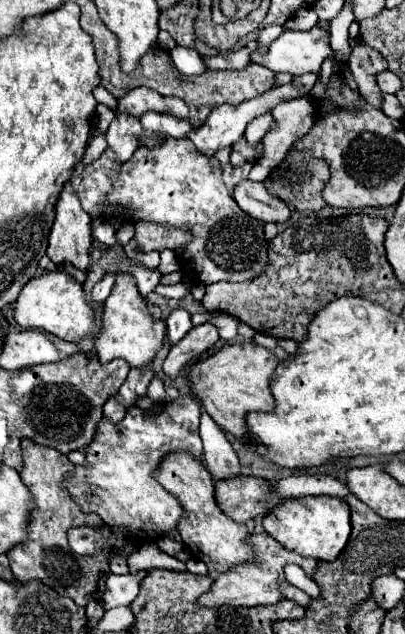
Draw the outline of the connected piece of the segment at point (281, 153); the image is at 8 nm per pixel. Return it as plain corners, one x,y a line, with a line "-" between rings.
310,96
282,102
272,110
276,118
276,130
264,136
264,156
250,170
252,180
266,180
274,168
284,160
294,140
304,136
314,124
314,104

